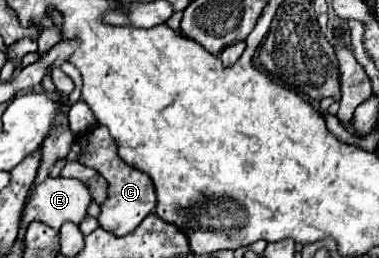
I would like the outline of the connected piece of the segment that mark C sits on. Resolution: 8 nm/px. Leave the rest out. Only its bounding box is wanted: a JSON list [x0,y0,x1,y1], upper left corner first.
[76,125,156,237]

